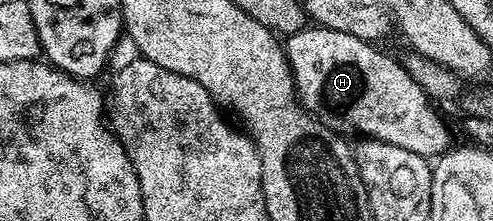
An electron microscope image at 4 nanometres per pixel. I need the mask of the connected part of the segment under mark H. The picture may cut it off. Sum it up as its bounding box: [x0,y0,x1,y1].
[284,24,450,160]

